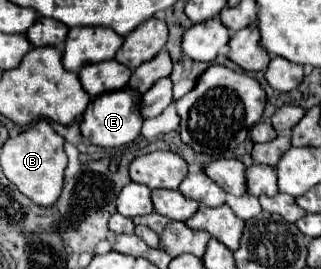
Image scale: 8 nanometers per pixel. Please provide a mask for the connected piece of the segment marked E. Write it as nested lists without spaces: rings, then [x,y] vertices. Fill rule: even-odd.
[[[128,89],[98,95],[96,99],[90,101],[88,109],[84,111],[80,121],[80,131],[92,145],[98,147],[120,147],[132,143],[140,135],[140,127],[142,127],[138,105],[140,105],[140,97]]]

